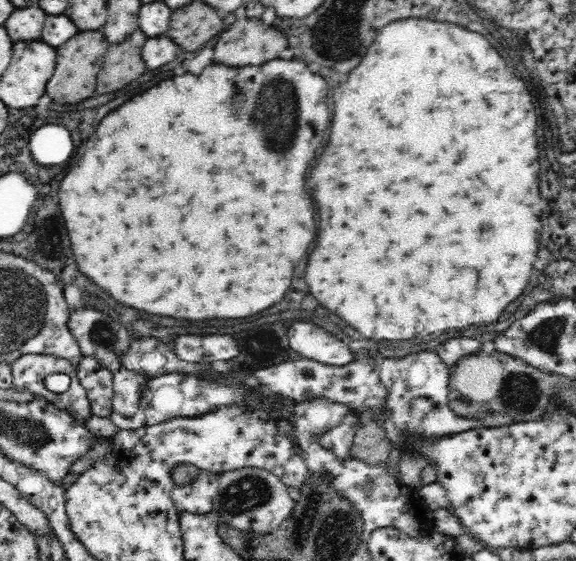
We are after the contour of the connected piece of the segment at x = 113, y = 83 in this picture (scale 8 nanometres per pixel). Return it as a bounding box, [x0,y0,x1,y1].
[98,28,147,94]

